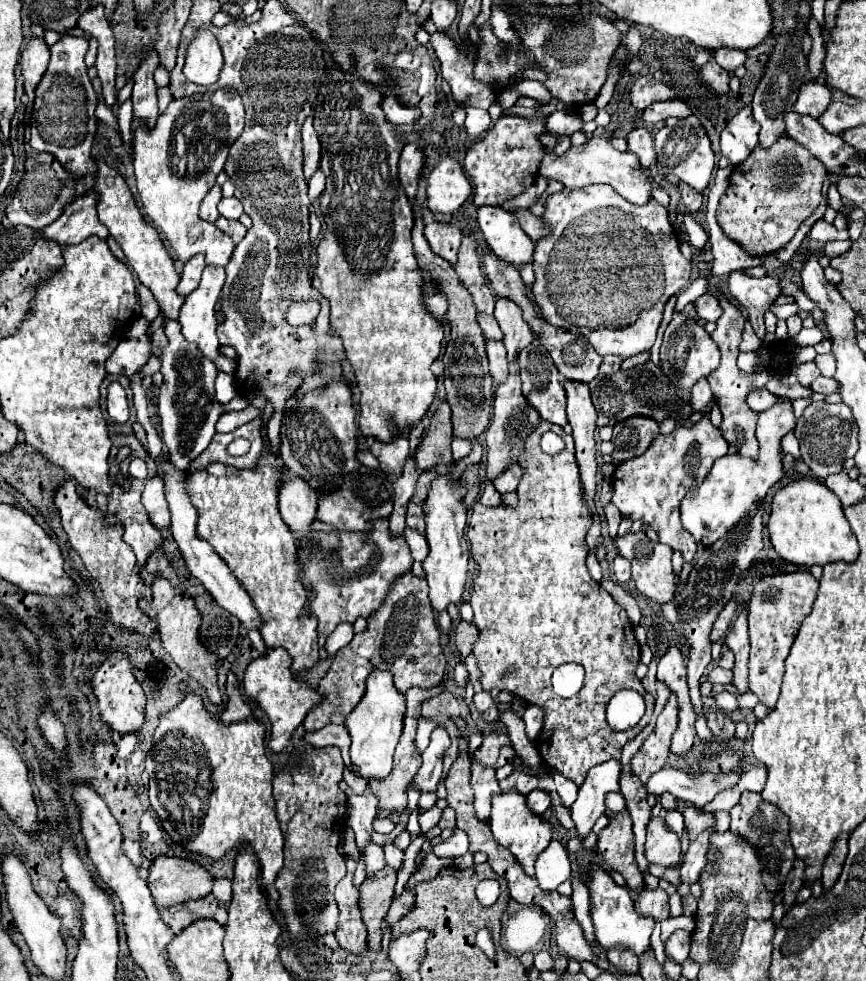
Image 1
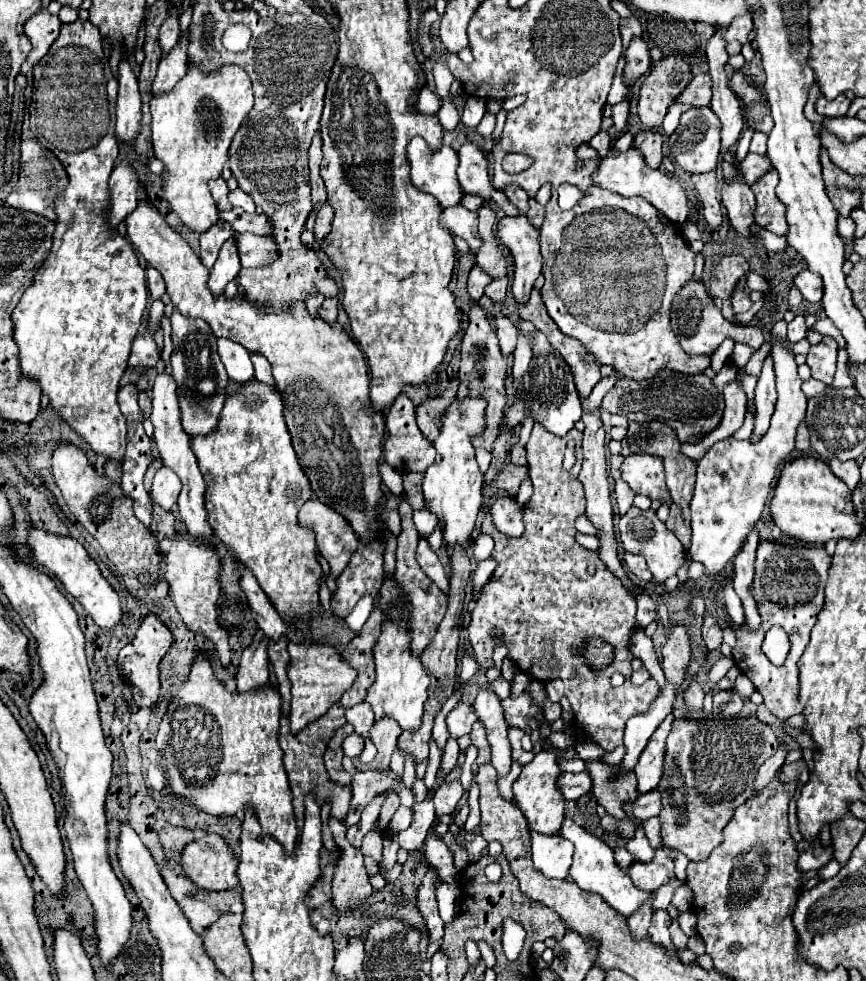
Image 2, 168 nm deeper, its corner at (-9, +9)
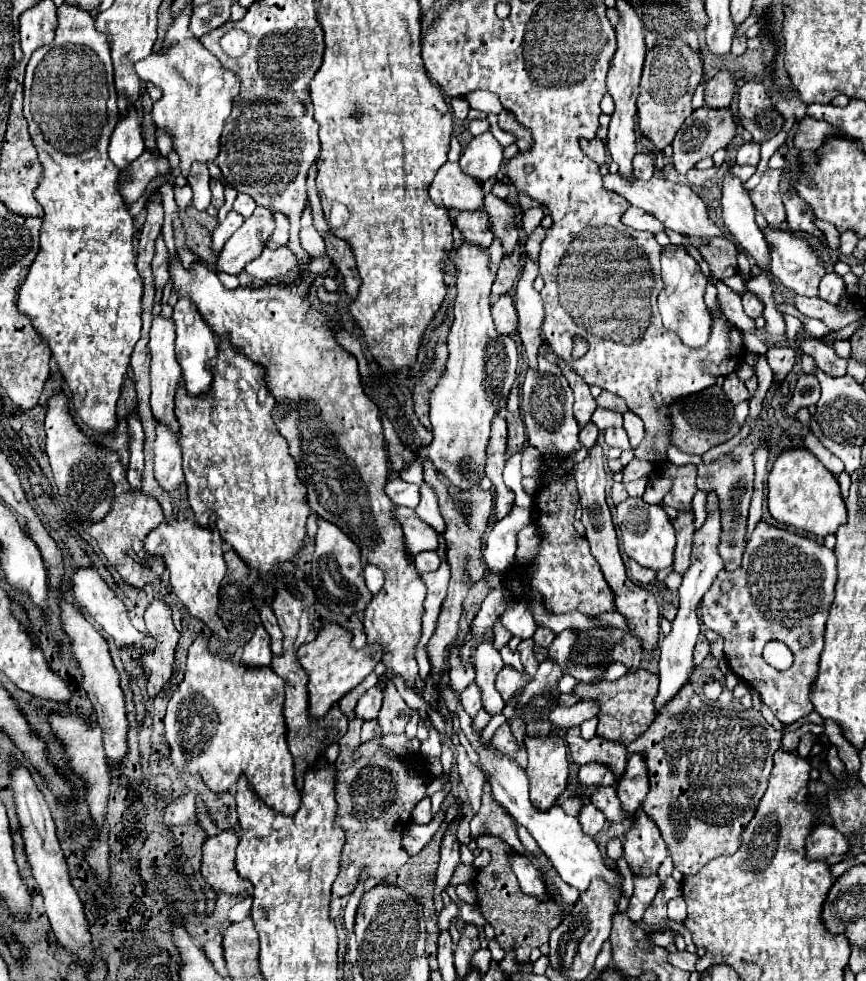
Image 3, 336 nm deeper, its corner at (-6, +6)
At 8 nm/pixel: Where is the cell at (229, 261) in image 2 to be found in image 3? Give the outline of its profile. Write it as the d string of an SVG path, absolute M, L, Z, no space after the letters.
M257 207L249 219L231 235L219 253L215 273L239 275L243 267L261 253L273 231L273 213L267 207Z

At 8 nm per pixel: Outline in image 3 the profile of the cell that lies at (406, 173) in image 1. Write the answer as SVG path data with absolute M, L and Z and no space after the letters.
M447 161L429 185L429 197L449 211L475 211L481 207L485 193L481 183L461 173L459 163Z

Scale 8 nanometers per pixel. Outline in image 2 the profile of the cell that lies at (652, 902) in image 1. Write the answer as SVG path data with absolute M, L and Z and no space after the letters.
M660 844L660 848L654 850L654 860L648 864L634 860L632 866L628 868L628 876L640 890L654 892L662 884L666 884L668 878L674 874L674 858L676 850Z

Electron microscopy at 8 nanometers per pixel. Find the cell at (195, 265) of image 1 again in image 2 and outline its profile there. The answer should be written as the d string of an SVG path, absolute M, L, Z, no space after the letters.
M218 220L216 226L212 226L210 230L206 230L202 236L200 236L200 260L206 268L212 268L216 258L218 258L218 250L220 246L232 238L234 230L232 226L228 226L228 222L224 220Z

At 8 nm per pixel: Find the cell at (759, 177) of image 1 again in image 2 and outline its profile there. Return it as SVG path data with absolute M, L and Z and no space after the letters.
M770 170L750 186L752 192L756 194L756 224L764 226L766 230L778 236L786 236L788 232L786 206L774 194L776 184L778 184L778 174L776 170Z

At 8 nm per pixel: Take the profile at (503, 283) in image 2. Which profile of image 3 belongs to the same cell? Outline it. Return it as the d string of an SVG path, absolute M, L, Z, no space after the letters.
M515 249L515 253L511 253L509 257L505 257L499 265L499 271L497 271L497 279L491 287L491 293L493 295L505 295L511 291L511 287L515 285L517 277L519 277L519 271L521 271L521 251Z

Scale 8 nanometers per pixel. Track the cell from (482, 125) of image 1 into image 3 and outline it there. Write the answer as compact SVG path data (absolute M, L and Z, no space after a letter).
M491 131L473 137L459 159L461 171L481 182L485 182L491 177L489 169L497 171L501 167L501 163L503 163L503 147L491 135Z

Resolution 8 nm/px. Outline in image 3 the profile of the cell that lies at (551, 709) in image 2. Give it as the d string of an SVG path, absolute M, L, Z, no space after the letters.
M505 665L505 667L501 669L501 673L497 675L495 687L497 687L497 691L501 693L503 701L509 701L521 687L525 687L525 683L528 683L528 681L532 679L533 677L525 671L515 671L513 667Z

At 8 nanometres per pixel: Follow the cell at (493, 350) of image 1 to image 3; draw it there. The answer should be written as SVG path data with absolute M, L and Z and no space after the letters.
M501 295L493 307L491 307L493 319L495 319L495 327L499 331L499 335L511 335L517 329L517 313L513 307L513 299L509 295Z

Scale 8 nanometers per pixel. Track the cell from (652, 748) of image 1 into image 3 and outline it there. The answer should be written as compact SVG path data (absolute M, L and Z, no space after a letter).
M633 753L629 757L625 777L621 777L617 793L621 797L621 805L625 805L625 811L637 813L649 793L649 769L641 753Z

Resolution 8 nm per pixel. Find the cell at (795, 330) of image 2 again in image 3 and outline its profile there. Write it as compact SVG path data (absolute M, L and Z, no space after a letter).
M789 345L773 347L765 355L767 355L767 361L769 361L769 365L771 365L773 373L775 373L777 383L781 383L787 377L787 373L793 369L793 365L797 361L797 349L793 345L791 347Z

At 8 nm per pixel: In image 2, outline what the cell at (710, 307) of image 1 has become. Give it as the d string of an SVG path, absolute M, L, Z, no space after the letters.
M734 292L734 296L732 296L732 308L734 308L736 314L750 310L750 306L752 306L750 296L746 296L744 292Z

